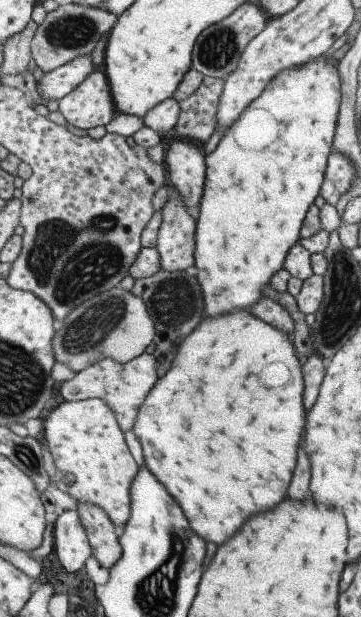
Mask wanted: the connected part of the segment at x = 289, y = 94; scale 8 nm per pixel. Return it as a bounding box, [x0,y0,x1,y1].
[194,53,342,316]

